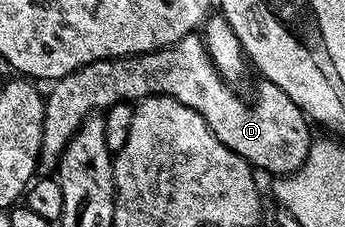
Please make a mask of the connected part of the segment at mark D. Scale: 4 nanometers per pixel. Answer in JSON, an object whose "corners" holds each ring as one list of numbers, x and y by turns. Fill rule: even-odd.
{"corners":[[197,33,176,39,173,43,160,47,158,51,145,51,142,55,125,55,121,59,100,59,94,63,88,63,67,73,62,79,56,80,50,86,53,88,45,95,40,170,49,173,56,168,63,149,71,141,79,125,89,116,104,113,117,103,140,101,152,95,166,95,187,105,187,109,195,109,195,113,199,113,199,117,207,121,211,133,215,133,215,137,219,137,219,141,223,141,227,149,243,157,250,165,256,165,258,168,261,166,267,174,273,175,272,177,290,175,303,165,303,161,307,161,309,146,315,141,315,135,309,132,310,120,299,109,299,105,295,105,295,101,291,101,291,97,287,97,283,89,279,89,279,85,266,79,261,79,258,84,253,100,250,103,244,103,233,92,236,90,213,68,213,62,205,48,204,38]]}

